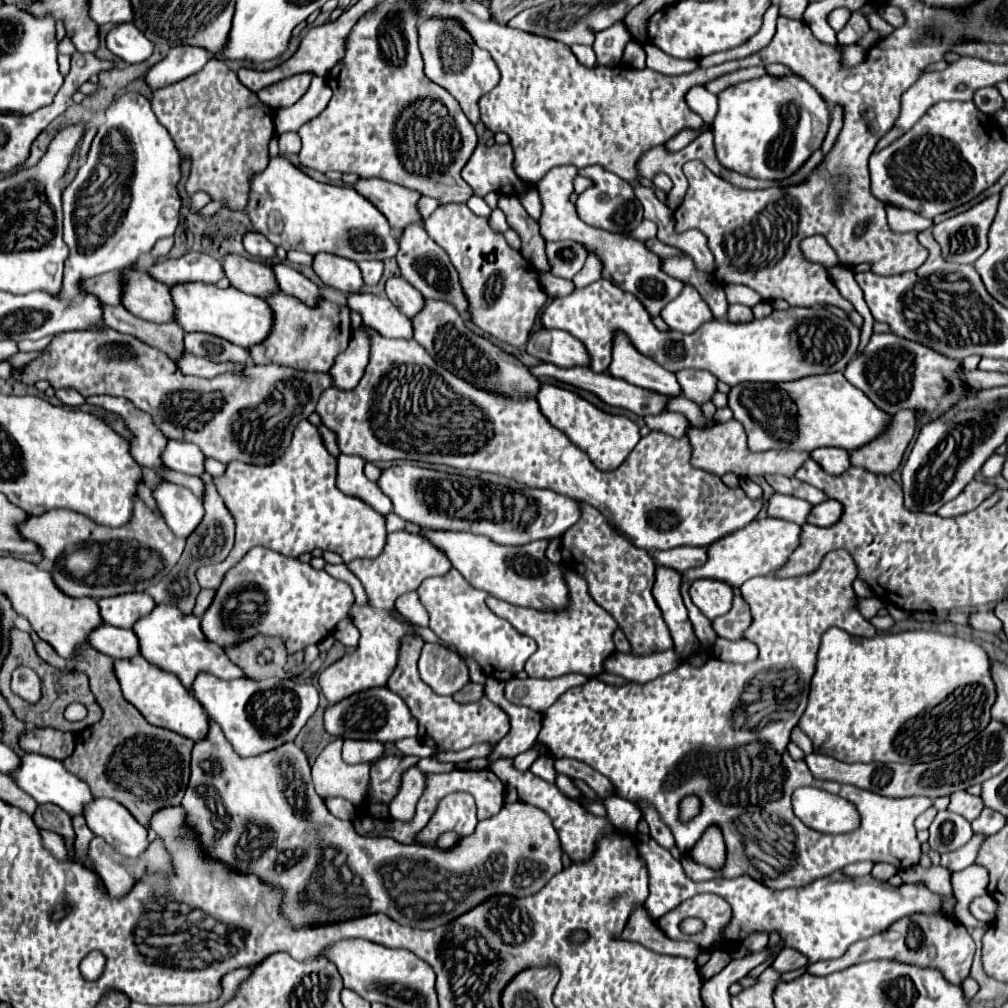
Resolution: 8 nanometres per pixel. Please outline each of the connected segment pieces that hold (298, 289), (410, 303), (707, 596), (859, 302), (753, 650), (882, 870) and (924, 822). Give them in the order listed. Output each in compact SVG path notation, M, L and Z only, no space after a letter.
M272 262L270 266L274 268L274 278L278 280L278 288L282 292L300 298L308 306L316 304L316 300L320 298L320 290L314 282L310 282L306 276L302 276L300 272L292 270L290 266L286 266L282 262Z
M392 276L386 282L386 294L390 298L390 302L408 318L412 318L414 314L418 314L424 306L424 296L406 280L402 280L402 276Z
M694 580L690 586L690 596L700 612L714 620L732 608L734 590L720 580Z
M836 264L834 268L828 268L828 274L830 274L832 282L836 284L836 288L840 290L840 294L854 304L856 312L864 319L858 348L858 351L861 352L872 336L872 324L874 324L874 318L872 318L872 314L870 314L870 310L868 310L868 306L864 302L862 288L858 288L858 282L854 280L852 270L846 268L846 266L842 266L842 264Z
M718 638L714 642L712 650L714 650L716 658L726 660L726 662L750 662L750 660L758 658L758 648L744 638L736 640L736 642L730 642L726 638Z
M876 864L872 870L872 876L878 880L890 880L894 874L898 874L898 870L892 864Z
M932 806L932 808L928 808L924 814L920 814L920 816L916 818L916 830L928 830L928 826L930 826L932 820L934 820L934 816L936 816L936 808Z

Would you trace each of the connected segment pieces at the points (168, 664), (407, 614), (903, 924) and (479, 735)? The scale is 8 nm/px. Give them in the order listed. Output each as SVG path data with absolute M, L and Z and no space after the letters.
M156 604L154 612L148 612L146 616L142 616L142 620L134 624L132 632L136 632L138 636L140 654L154 666L176 674L186 688L192 686L194 676L198 672L210 672L222 680L240 678L244 672L228 660L226 652L220 646L210 644L204 638L200 622L201 619L197 616L182 614L177 606Z
M416 592L400 596L396 600L396 610L416 626L428 626L428 612L422 608Z
M914 914L906 916L898 922L894 922L886 932L880 932L876 936L870 936L868 940L854 942L848 952L836 960L824 960L808 964L806 972L812 976L828 976L832 972L844 970L856 962L868 962L878 958L888 958L904 964L916 964L922 968L936 968L944 974L944 978L952 984L962 984L962 980L970 974L972 958L974 958L974 940L970 938L968 930L962 924L956 924L956 920L950 920L948 916L938 914Z
M420 636L404 638L402 648L400 648L400 662L388 680L388 688L406 702L412 716L418 720L420 742L434 748L436 752L464 750L464 748L470 748L470 746L482 744L482 742L496 746L510 730L510 722L508 722L506 712L486 698L482 698L476 704L464 706L464 704L454 702L452 696L438 696L436 692L432 692L432 688L426 686L418 676L416 662L418 662L420 650L422 650Z

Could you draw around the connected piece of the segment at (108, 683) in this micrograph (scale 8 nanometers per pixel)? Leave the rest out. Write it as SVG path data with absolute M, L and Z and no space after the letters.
M34 632L30 638L34 642L36 654L50 666L88 674L90 690L102 708L100 722L88 728L90 734L82 734L80 740L76 740L74 752L62 762L64 768L86 782L94 798L112 798L120 802L142 826L148 826L148 820L156 810L180 806L188 786L190 750L194 742L172 730L148 724L144 716L122 698L110 656L104 656L90 644L82 644L82 652L78 652L74 660L62 660L62 656L58 656L54 648L50 648L50 644L40 640Z

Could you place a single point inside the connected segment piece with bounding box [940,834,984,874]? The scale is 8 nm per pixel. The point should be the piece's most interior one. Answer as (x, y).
(955, 861)

